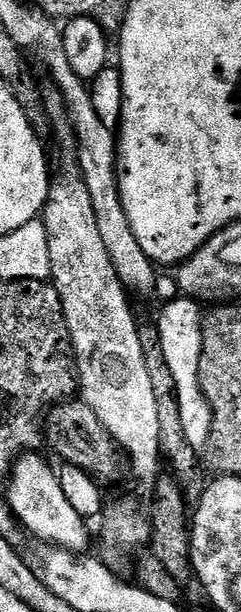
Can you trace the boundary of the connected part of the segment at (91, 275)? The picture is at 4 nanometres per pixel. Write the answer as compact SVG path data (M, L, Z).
M83 180L77 182L52 181L51 193L43 207L41 221L47 227L51 238L50 281L63 301L63 311L69 324L71 343L75 349L75 364L79 371L79 387L82 401L93 408L101 424L105 426L115 442L119 445L129 463L129 470L135 473L139 482L149 488L154 487L161 477L161 436L158 435L158 416L156 393L153 392L152 377L145 364L145 353L142 352L140 323L135 323L135 314L127 303L128 291L114 271L108 249L101 240L101 231L94 214L93 197Z

